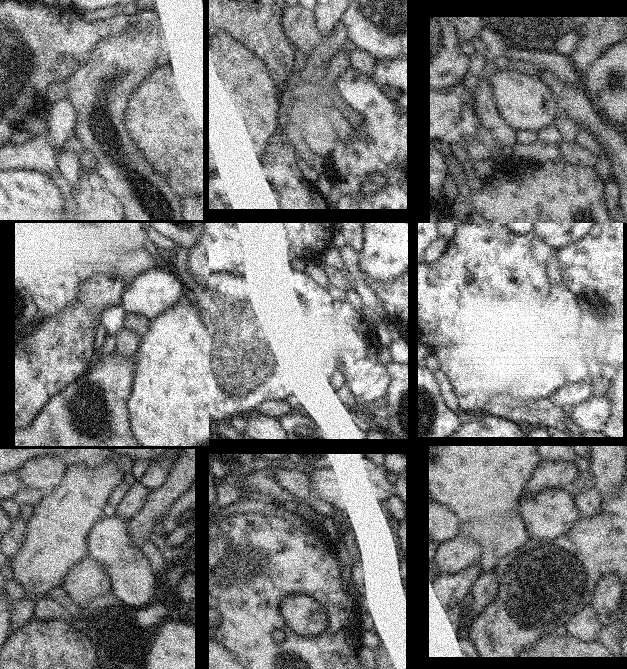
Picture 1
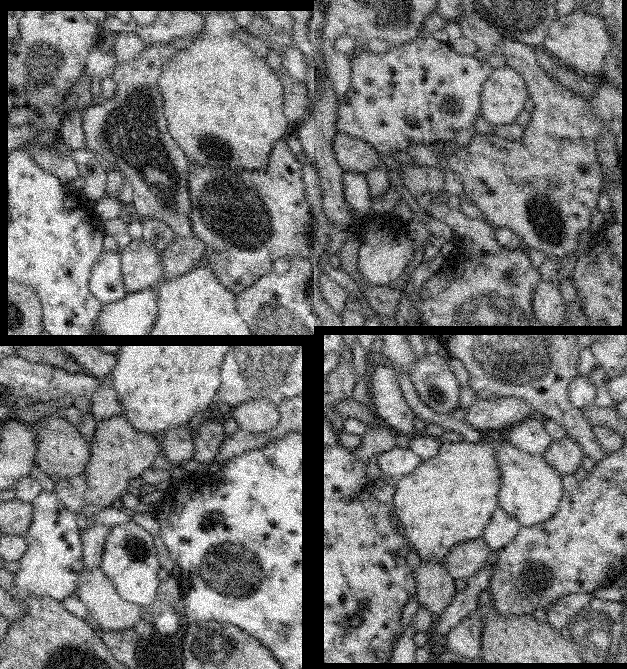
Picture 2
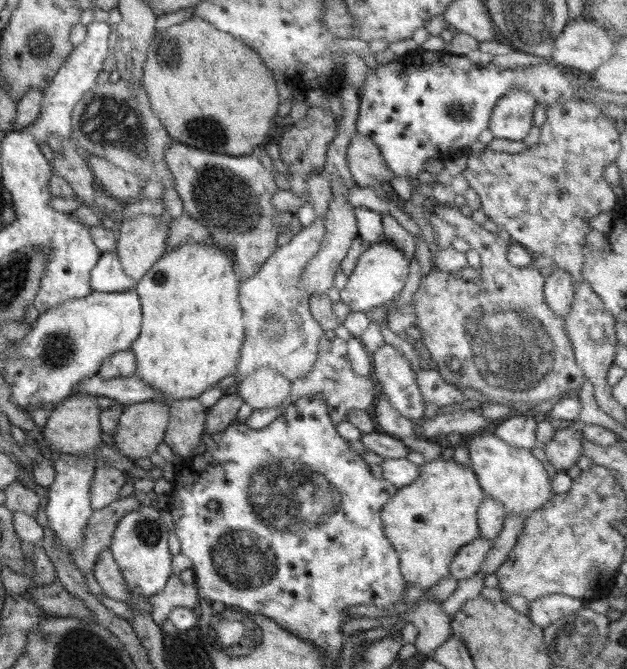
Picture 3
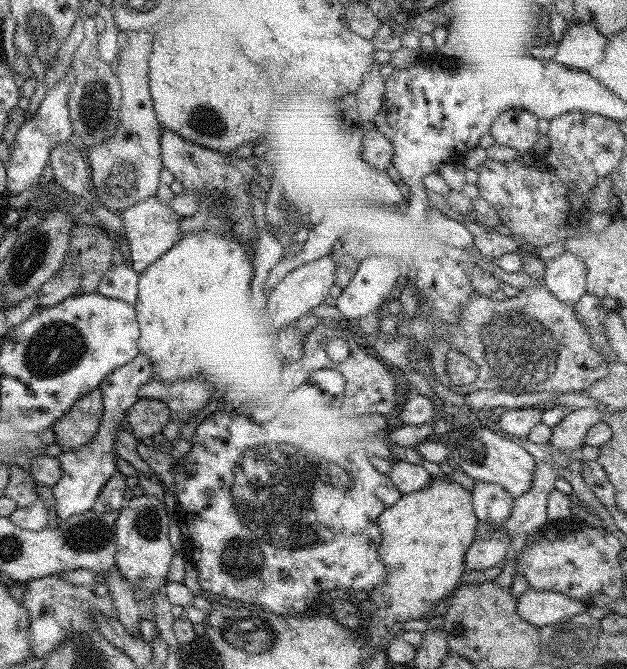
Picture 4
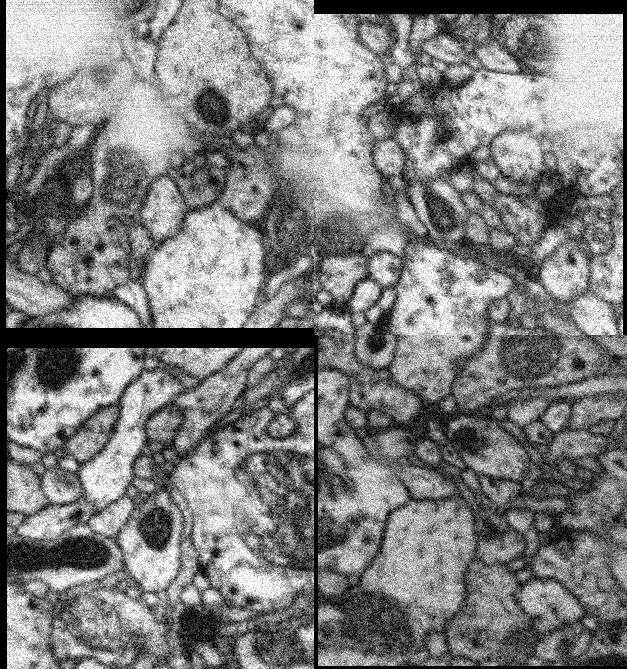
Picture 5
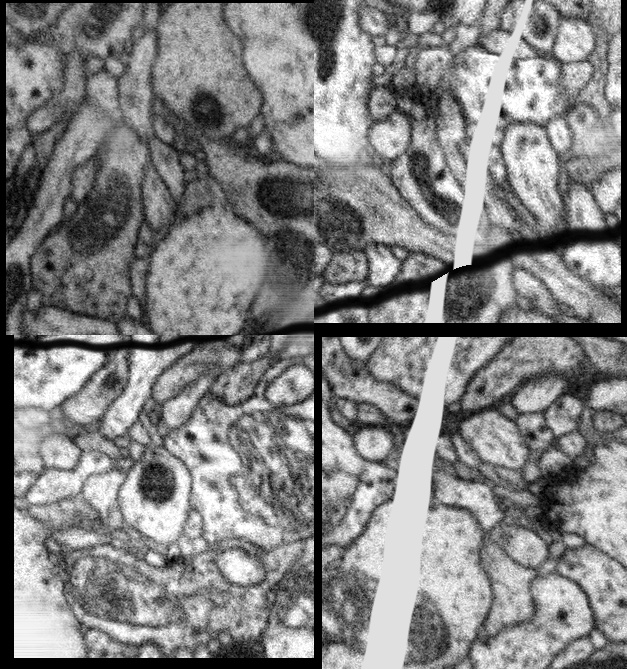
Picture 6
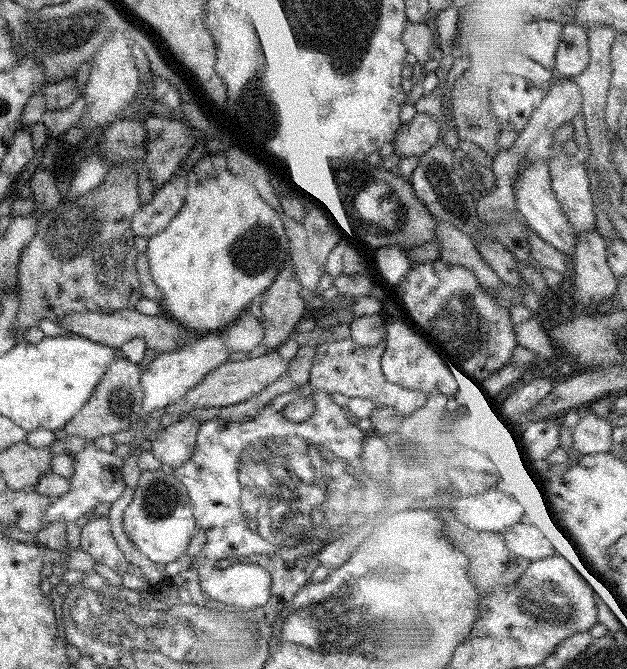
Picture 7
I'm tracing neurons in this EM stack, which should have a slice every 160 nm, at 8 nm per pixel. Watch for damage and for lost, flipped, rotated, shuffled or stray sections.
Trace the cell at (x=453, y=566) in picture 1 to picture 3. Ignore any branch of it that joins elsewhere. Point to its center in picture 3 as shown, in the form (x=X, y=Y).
(x=466, y=565)

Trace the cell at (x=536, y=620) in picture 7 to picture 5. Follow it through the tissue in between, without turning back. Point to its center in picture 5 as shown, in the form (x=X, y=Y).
(x=549, y=604)

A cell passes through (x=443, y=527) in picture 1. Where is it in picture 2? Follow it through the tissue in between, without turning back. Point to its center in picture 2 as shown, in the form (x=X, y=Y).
(x=435, y=588)

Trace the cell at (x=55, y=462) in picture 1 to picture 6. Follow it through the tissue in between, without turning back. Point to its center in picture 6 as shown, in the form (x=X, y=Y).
(x=87, y=407)

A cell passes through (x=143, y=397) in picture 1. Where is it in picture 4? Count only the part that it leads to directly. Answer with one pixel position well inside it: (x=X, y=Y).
(x=193, y=306)

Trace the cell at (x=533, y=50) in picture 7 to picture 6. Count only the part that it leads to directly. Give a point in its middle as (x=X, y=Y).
(x=536, y=21)

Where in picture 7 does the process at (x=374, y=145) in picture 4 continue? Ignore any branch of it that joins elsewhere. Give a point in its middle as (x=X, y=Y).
(x=421, y=133)

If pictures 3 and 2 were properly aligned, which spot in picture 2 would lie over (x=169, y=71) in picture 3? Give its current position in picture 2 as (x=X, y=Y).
(x=177, y=81)

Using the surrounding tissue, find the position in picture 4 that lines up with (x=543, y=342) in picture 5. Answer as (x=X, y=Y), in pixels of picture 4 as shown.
(x=539, y=345)

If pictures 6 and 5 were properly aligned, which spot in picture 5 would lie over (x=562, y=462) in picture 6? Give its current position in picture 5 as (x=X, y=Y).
(x=553, y=466)

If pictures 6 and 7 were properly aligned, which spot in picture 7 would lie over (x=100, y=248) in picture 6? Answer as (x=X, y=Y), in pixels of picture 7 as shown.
(x=95, y=237)

